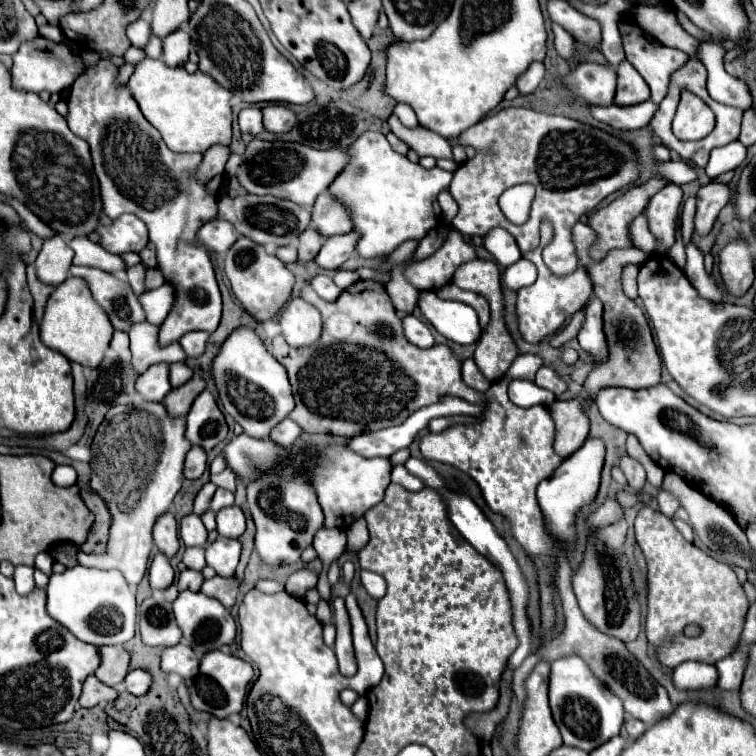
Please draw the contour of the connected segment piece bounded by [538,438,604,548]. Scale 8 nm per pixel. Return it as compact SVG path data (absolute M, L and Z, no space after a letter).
M588 438L584 442L584 446L580 450L576 450L572 456L568 456L550 478L546 478L538 484L538 502L544 512L548 530L552 532L552 536L556 536L556 540L562 540L564 548L568 548L576 538L576 532L574 532L576 510L580 510L582 504L592 502L598 492L602 464L604 464L604 442Z

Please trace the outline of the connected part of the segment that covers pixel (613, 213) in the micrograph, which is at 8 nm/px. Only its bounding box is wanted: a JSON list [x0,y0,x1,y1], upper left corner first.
[588,180,666,260]

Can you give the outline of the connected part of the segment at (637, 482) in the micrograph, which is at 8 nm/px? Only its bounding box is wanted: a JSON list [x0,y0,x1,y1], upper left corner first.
[620,454,646,490]

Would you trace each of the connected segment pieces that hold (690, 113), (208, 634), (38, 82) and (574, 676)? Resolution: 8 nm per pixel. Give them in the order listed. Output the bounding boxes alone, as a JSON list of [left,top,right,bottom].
[[672,90,714,140],[174,590,236,656],[12,36,84,92],[550,654,624,752]]

